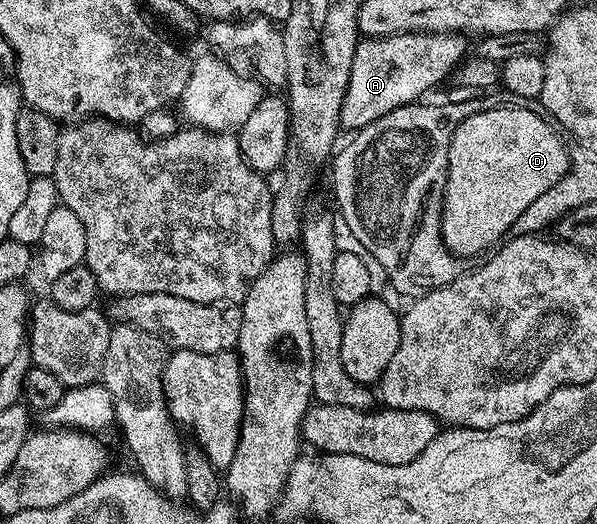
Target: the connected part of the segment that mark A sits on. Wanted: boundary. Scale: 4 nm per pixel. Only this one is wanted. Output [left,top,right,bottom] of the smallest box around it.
[340,31,467,133]

